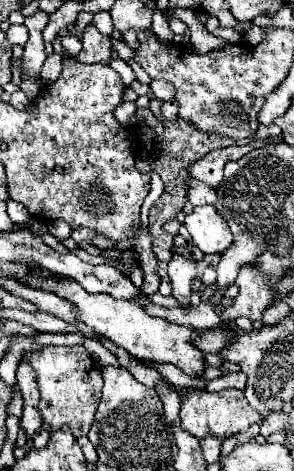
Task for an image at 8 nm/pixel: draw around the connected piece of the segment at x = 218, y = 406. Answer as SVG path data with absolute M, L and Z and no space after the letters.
M192 390L190 396L182 402L180 410L182 430L190 432L196 438L216 436L216 438L228 438L232 434L244 432L250 424L260 422L260 416L248 406L242 390L220 390L220 392L204 392L204 390Z

